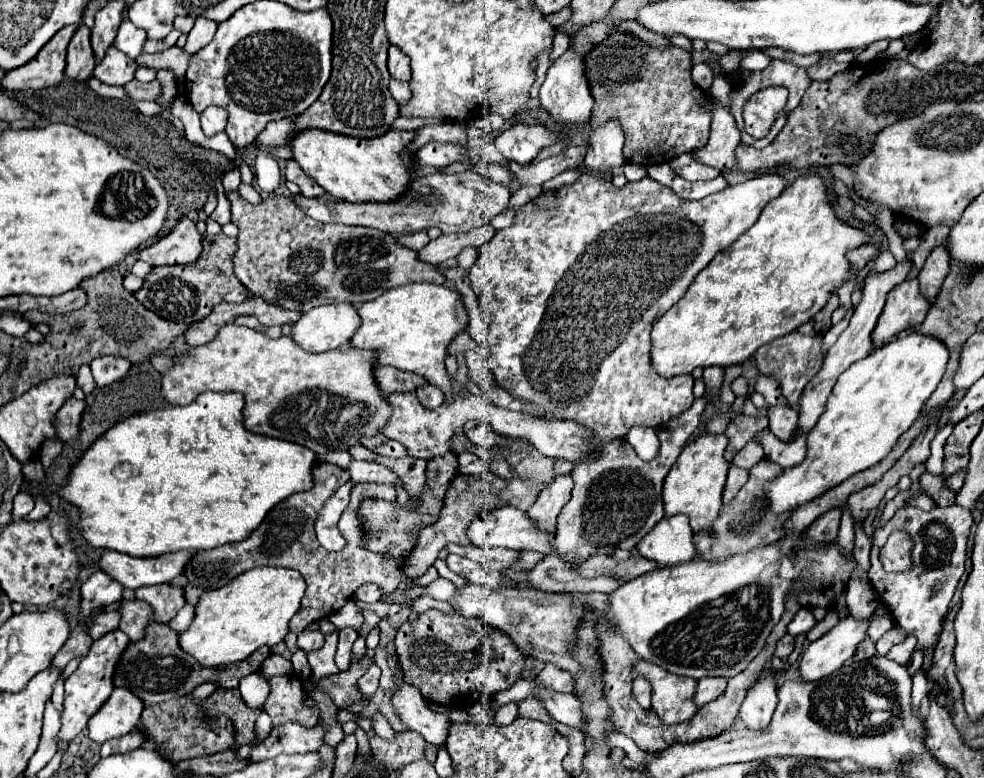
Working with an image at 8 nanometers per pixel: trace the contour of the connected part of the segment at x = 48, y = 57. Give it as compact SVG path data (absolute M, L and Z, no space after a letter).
M67 26L43 46L43 50L27 62L27 66L21 66L19 70L7 72L3 78L3 88L7 90L41 90L49 86L57 86L65 78L65 56L67 56L67 44L71 36L75 34L77 26Z

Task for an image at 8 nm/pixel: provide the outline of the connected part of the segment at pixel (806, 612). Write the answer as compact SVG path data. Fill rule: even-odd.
M802 607L787 626L787 633L792 636L808 633L816 624L812 611L808 607Z

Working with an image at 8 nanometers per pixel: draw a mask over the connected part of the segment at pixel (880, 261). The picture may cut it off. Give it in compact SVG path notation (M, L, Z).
M881 252L879 256L877 256L877 260L875 260L875 264L873 264L873 268L871 268L871 274L875 272L875 274L879 274L881 270L891 270L891 266L893 264L897 264L895 262L895 258L893 258L893 254L891 252Z

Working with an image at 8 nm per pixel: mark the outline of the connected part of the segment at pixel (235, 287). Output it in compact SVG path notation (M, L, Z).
M207 234L203 238L203 252L195 262L183 266L153 268L145 278L143 288L135 292L135 298L161 318L179 324L193 324L205 318L211 312L211 308L219 302L243 302L249 296L247 288L233 274L231 256L235 254L235 250L235 238L229 238L225 234Z

